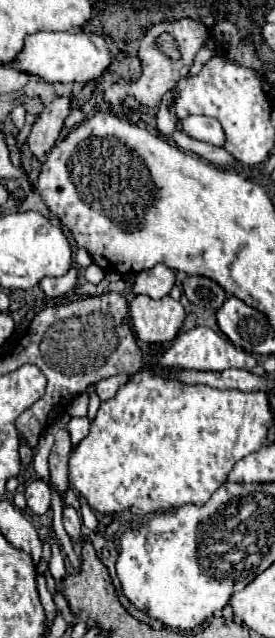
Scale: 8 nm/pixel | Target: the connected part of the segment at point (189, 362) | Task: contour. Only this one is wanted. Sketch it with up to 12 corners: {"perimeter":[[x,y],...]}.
{"perimeter":[[210,327],[180,333],[160,367],[252,369],[256,359]]}

